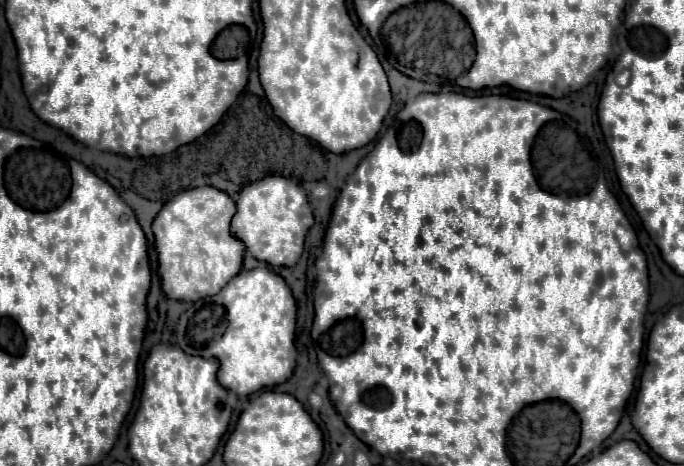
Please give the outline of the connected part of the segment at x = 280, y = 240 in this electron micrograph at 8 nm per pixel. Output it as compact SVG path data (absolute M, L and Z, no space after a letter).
M266 177L240 191L236 215L230 223L230 233L244 243L246 251L272 267L292 267L304 251L304 237L312 227L314 217L304 191L286 177Z

